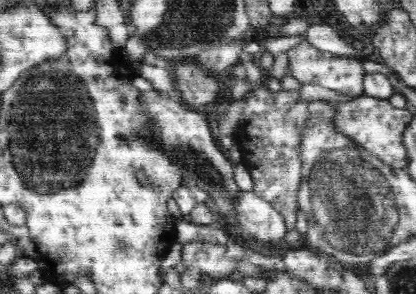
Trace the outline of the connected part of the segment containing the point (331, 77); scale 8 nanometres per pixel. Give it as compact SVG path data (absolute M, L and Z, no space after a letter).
M303 35L304 40L296 47L291 48L287 51L289 56L289 69L293 73L293 77L301 84L310 84L319 86L321 88L330 89L340 94L358 98L362 96L363 81L365 79L365 69L363 69L363 63L357 61L357 55L349 57L339 57L339 55L332 55L327 53L327 51L320 51L315 47L311 46L307 42L305 35Z

